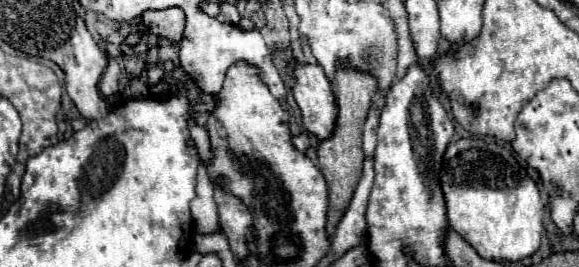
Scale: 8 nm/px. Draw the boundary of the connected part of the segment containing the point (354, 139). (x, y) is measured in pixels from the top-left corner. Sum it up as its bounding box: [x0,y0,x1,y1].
[317,71,377,237]

